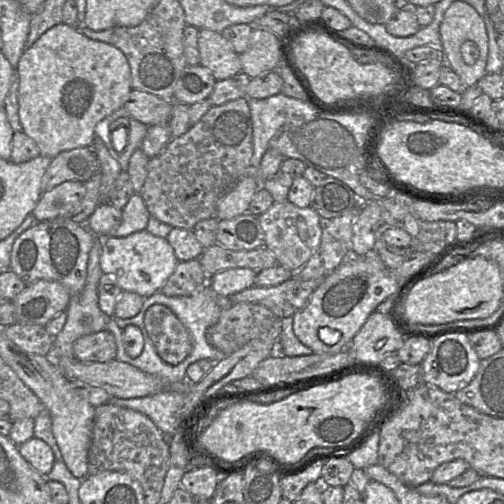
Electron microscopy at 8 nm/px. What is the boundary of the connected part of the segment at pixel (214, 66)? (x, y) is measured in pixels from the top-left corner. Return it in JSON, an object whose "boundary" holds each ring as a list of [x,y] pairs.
{"boundary":[[[200,29],[198,33],[198,49],[200,64],[211,71],[216,81],[228,79],[242,71],[239,54],[229,41],[223,37],[222,33],[209,29]]]}

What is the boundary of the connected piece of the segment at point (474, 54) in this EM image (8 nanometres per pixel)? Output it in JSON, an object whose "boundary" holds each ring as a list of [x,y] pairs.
{"boundary":[[[455,1],[448,7],[440,24],[440,40],[444,62],[459,76],[466,88],[486,75],[488,36],[484,20],[471,5]]]}

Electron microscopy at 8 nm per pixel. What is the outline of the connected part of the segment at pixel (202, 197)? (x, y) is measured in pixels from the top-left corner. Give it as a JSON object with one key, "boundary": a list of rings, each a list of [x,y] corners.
{"boundary":[[[242,97],[219,106],[212,106],[196,124],[191,125],[186,133],[172,138],[163,152],[149,159],[147,177],[139,195],[150,216],[172,228],[192,230],[197,222],[215,218],[219,198],[240,178],[253,174],[252,120],[248,100],[247,97]]]}

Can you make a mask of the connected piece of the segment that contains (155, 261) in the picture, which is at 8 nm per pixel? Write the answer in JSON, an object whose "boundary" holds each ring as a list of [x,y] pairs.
{"boundary":[[[144,229],[126,237],[104,238],[100,268],[103,274],[112,276],[123,291],[148,298],[163,287],[178,262],[166,238],[154,236]]]}

